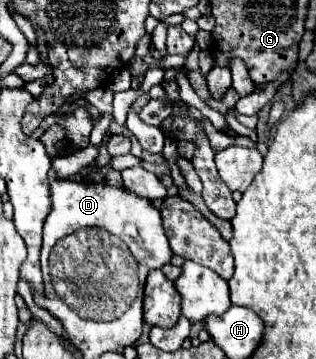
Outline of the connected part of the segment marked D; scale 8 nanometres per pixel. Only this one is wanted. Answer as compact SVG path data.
M54 180L50 184L50 200L52 210L44 222L44 238L56 240L76 232L84 226L98 226L114 236L118 236L128 250L134 254L140 270L140 282L144 284L144 278L148 270L162 268L170 262L172 250L168 244L168 238L162 228L160 212L152 206L150 200L136 196L134 192L128 192L126 188L112 188L106 184L80 184L80 182L62 182Z

